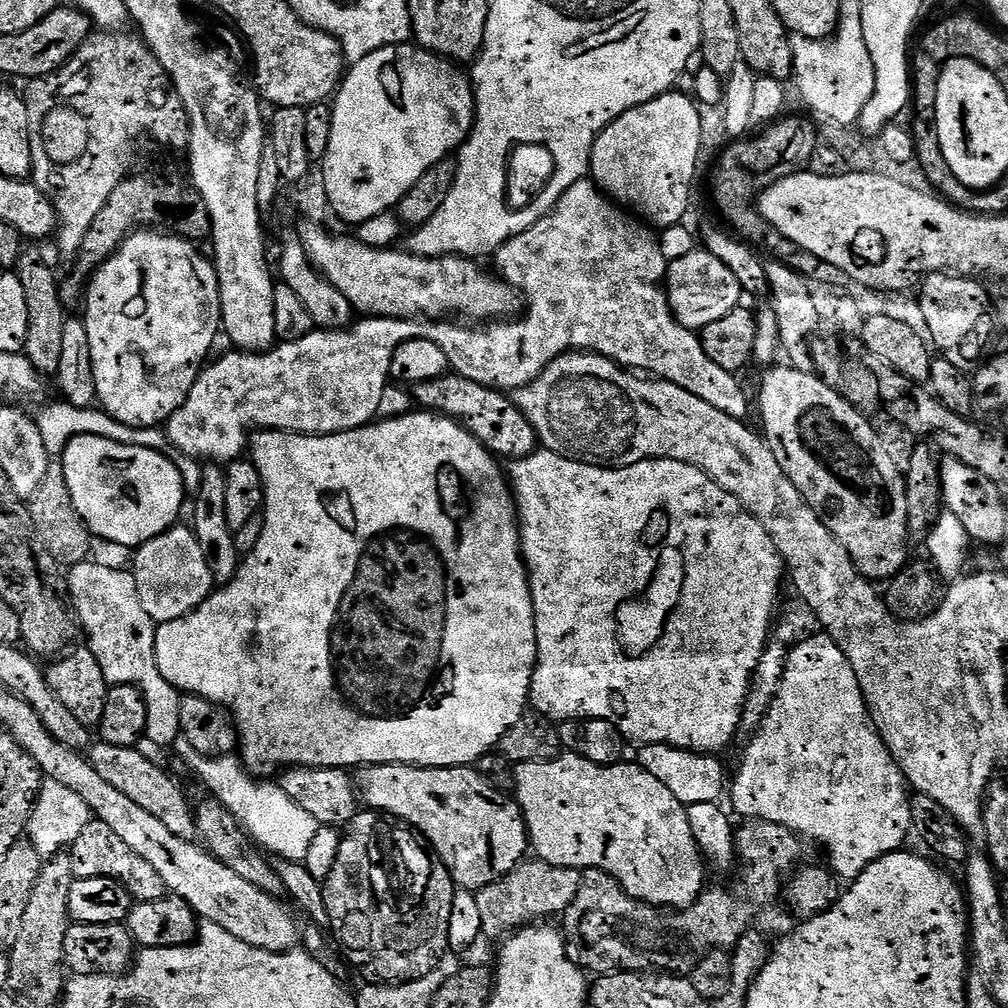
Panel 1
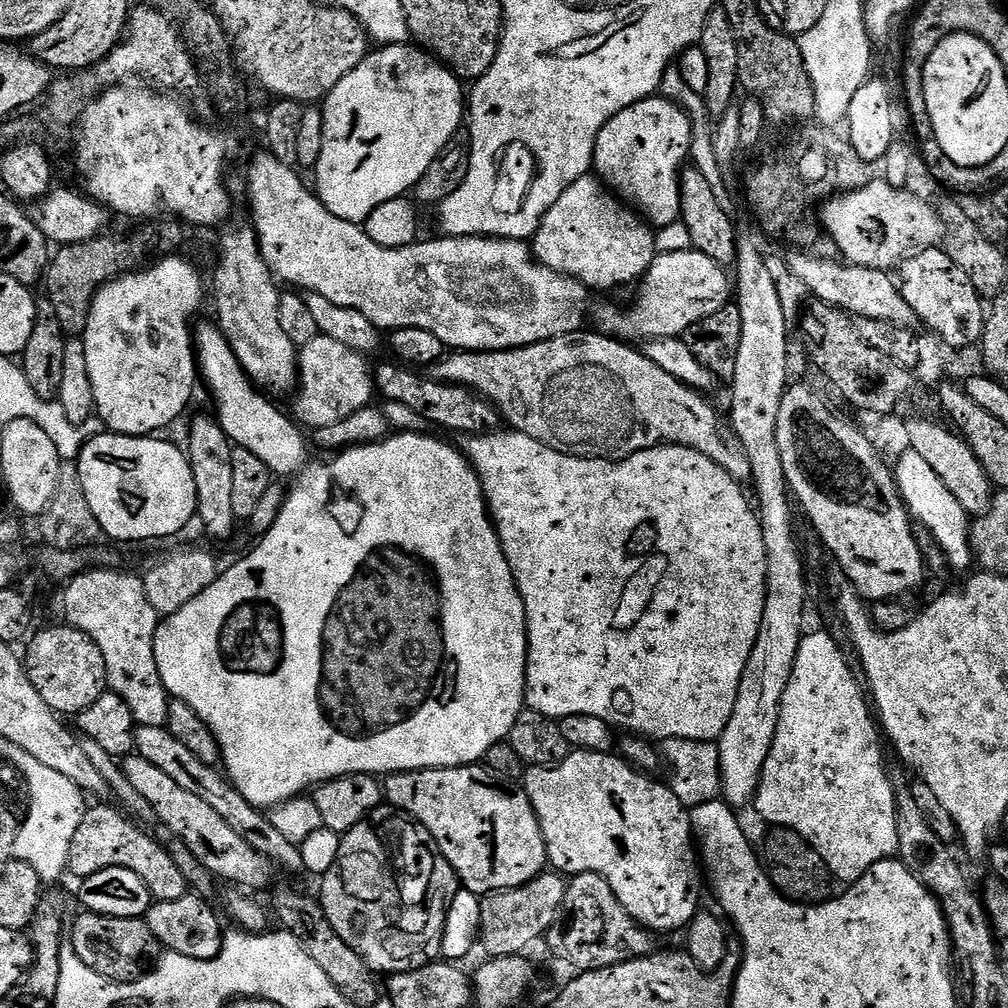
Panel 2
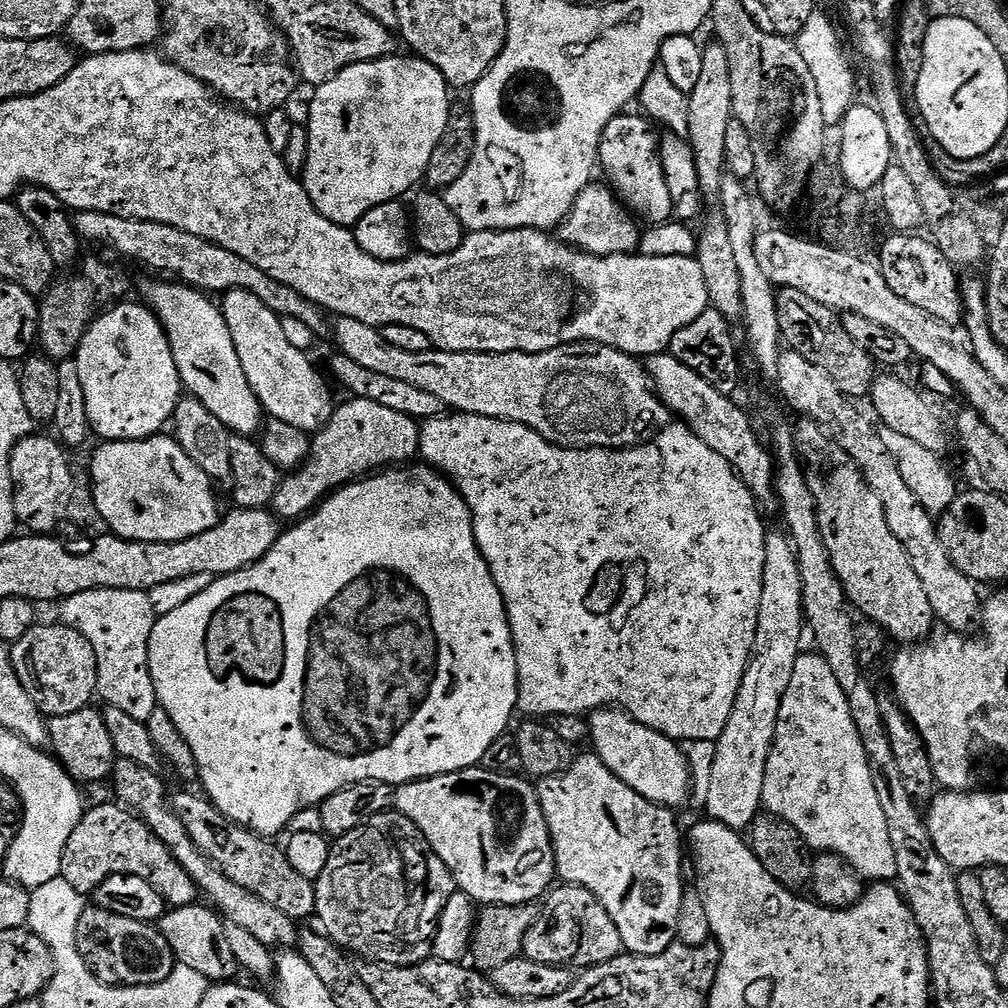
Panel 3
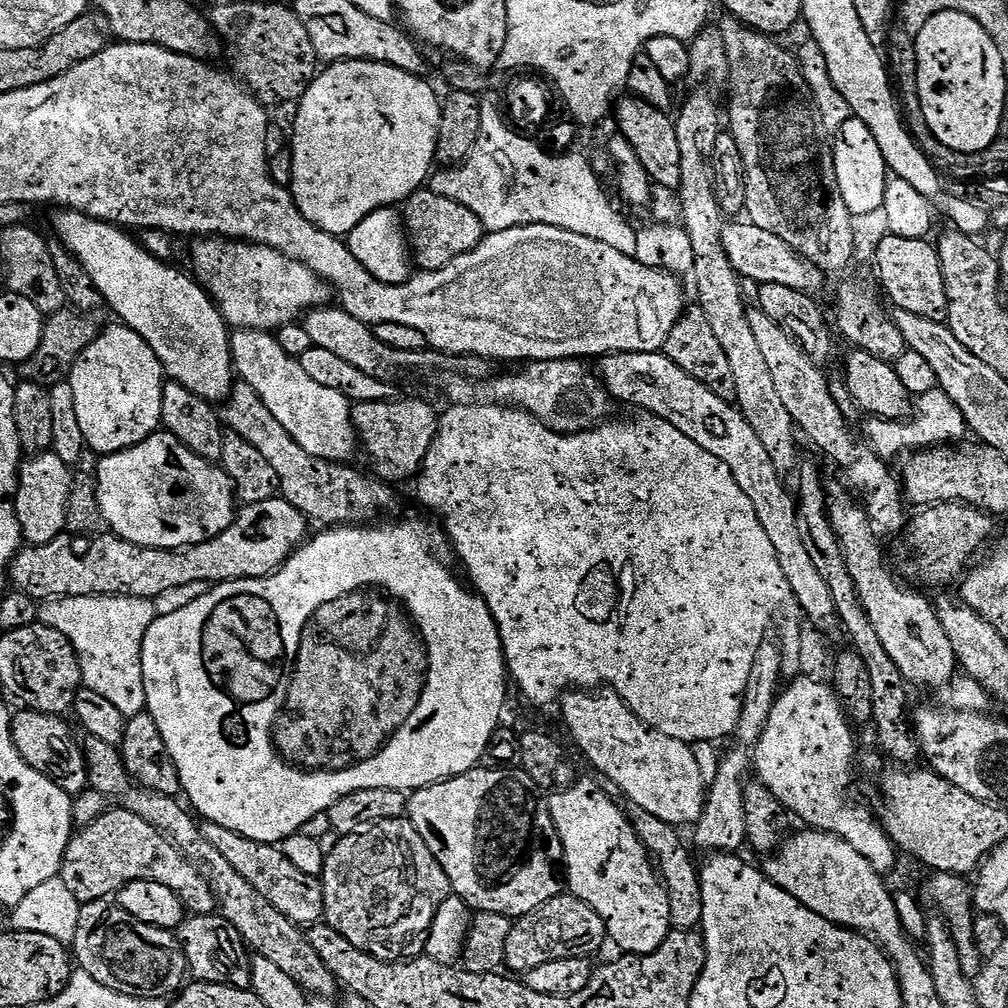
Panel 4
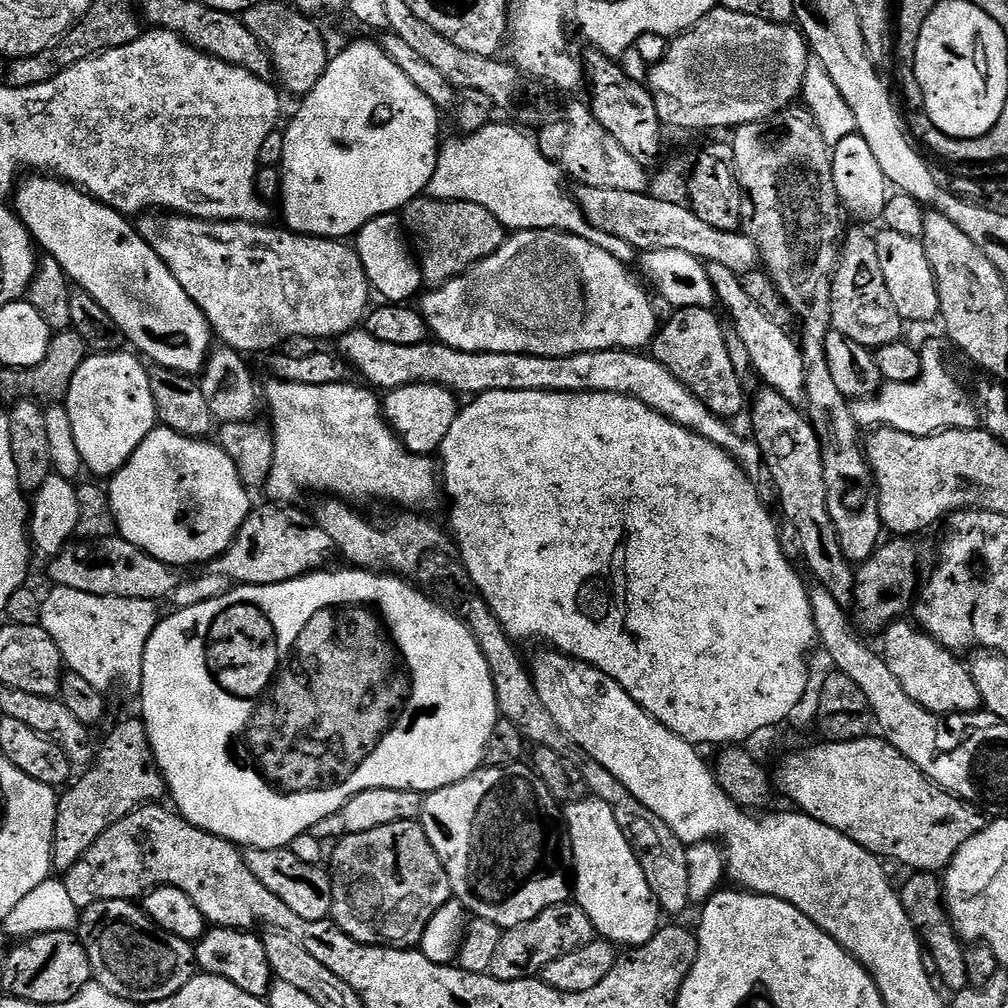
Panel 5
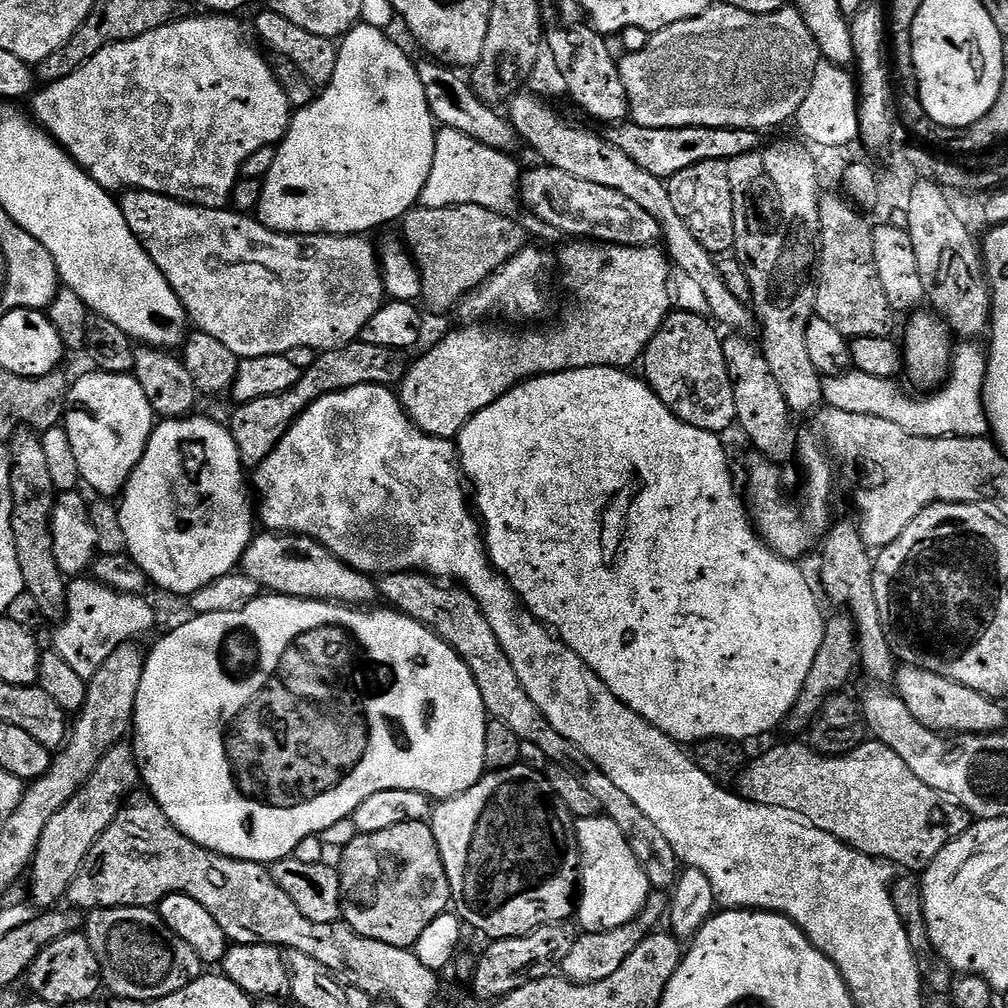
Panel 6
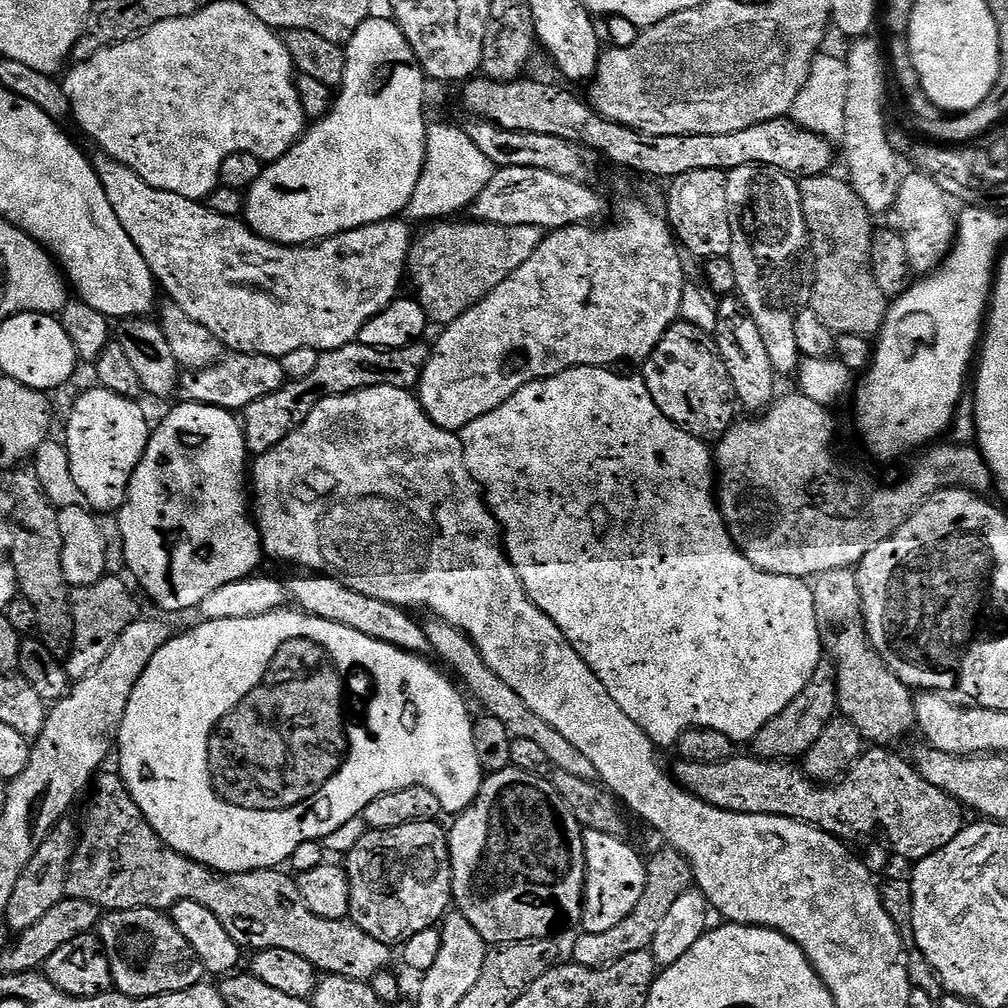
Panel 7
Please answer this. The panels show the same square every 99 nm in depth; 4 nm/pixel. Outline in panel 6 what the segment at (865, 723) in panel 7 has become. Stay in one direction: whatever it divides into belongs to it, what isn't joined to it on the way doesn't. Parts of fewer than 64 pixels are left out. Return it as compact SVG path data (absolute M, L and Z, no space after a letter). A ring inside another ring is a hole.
M840 520L829 527L823 541L824 561L820 564L820 584L824 592L837 604L837 609L846 610L847 615L856 621L856 641L860 644L859 667L872 682L888 682L895 677L898 661L888 643L888 635L878 614L878 598L874 598L872 585L873 553L864 543L857 521ZM837 523L837 524L836 524Z

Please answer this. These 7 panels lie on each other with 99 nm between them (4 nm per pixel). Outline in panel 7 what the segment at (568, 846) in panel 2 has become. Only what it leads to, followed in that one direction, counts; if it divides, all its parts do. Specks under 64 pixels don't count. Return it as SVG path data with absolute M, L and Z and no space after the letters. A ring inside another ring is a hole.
M587 830L584 833L584 910L582 913L583 931L590 934L602 934L605 930L611 930L618 926L634 906L638 906L638 898L642 898L642 890L646 890L648 881L648 869L645 857L640 857L630 845L627 839L611 836L598 830Z

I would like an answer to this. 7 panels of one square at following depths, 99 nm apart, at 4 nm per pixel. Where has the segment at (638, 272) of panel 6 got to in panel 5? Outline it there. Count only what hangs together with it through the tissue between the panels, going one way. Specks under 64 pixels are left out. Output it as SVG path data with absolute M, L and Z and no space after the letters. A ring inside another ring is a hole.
M407 384L391 389L383 397L382 407L388 427L403 440L405 448L415 456L431 457L439 449L446 434L450 434L450 426L454 426L458 411L456 400L457 393L449 392L437 384Z

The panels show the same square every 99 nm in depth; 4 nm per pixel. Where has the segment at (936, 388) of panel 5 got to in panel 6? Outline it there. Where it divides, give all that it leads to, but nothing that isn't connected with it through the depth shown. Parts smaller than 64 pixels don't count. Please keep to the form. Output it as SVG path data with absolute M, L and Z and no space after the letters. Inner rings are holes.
M974 340L961 341L953 351L945 382L934 391L917 399L906 394L893 380L871 377L857 370L840 376L827 376L824 381L824 404L850 414L868 414L897 422L916 437L976 436L987 437L991 431L984 408L985 376L988 357L985 347Z

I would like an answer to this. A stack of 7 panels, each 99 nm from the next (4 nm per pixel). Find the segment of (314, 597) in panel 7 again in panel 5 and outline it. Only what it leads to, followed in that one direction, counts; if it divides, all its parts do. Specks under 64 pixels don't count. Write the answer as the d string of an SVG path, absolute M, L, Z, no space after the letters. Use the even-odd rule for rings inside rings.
M264 502L261 508L260 505L253 507L234 542L230 542L228 549L214 561L214 570L233 585L258 586L281 584L307 576L309 572L321 571L327 565L324 563L334 556L334 549L330 534L313 524L313 517L299 512L296 506Z

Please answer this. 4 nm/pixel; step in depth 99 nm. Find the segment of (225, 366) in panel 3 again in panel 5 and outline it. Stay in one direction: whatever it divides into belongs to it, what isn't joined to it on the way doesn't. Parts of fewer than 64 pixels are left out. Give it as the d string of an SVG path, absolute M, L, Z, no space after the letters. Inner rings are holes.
M51 174L29 176L32 176L29 180L21 179L15 189L14 211L28 227L33 241L47 255L54 257L79 291L90 294L90 298L94 298L94 302L98 302L98 306L102 306L102 310L106 310L106 314L110 314L110 318L118 322L125 341L141 357L149 361L152 359L153 365L175 372L199 373L214 347L212 328L206 314L202 314L202 310L194 306L190 294L182 290L182 285L178 283L178 278L174 278L174 274L170 274L166 262L162 262L162 258L158 258L158 254L154 254L152 247L141 238L133 221L124 213L116 212L100 200L95 200L75 184Z

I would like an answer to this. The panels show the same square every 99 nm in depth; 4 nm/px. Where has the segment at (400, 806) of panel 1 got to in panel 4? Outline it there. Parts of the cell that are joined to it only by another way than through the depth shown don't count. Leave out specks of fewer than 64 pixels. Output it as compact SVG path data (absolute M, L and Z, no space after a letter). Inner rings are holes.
M477 766L471 772L464 772L460 776L451 776L449 780L441 780L438 784L427 784L424 788L417 788L408 797L408 810L406 818L422 834L422 842L430 846L430 854L438 858L442 870L446 870L446 878L450 878L452 890L455 895L460 896L467 902L468 907L476 912L493 912L519 918L538 910L550 898L561 895L562 892L562 865L564 862L564 847L558 838L558 830L554 826L554 818L550 818L550 810L545 793L519 767L516 766Z

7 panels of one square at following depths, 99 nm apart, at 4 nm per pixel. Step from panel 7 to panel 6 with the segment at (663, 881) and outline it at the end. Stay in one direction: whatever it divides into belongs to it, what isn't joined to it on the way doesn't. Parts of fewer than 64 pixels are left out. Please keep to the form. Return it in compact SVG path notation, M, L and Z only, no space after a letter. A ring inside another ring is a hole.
M649 891L646 906L637 914L636 919L631 920L626 926L618 926L618 930L584 932L577 935L570 954L562 958L559 966L564 979L574 984L593 984L602 982L602 978L610 978L610 974L616 973L622 966L622 962L626 962L626 958L630 958L630 954L634 954L638 946L642 946L642 942L648 935L661 927L662 921L668 915L669 903L669 897L663 891Z

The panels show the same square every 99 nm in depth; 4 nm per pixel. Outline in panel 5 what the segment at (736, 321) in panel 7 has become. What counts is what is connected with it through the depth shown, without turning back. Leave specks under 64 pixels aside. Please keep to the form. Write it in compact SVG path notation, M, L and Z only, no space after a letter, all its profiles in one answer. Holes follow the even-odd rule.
M764 386L761 387L761 391L757 394L754 404L750 406L750 412L752 408L752 428L754 433L752 433L752 438L756 441L756 444L759 446L761 459L765 464L766 470L768 468L772 480L774 482L774 486L778 492L778 496L780 498L780 504L782 506L782 510L790 522L791 526L794 528L798 540L800 542L800 548L802 550L802 554L808 564L809 570L812 572L813 576L817 579L816 582L823 588L828 589L830 592L830 596L834 598L836 602L838 602L840 608L849 609L855 603L855 588L856 588L856 575L853 568L853 565L846 560L845 556L842 554L842 548L840 543L838 542L837 532L834 530L834 526L832 524L832 519L829 516L829 498L828 491L826 490L826 482L825 482L825 470L822 467L822 456L821 456L821 444L819 436L816 433L815 425L809 420L807 415L802 416L801 409L797 405L791 404L790 402L786 402L786 398L783 398L777 391L774 391L772 388Z

